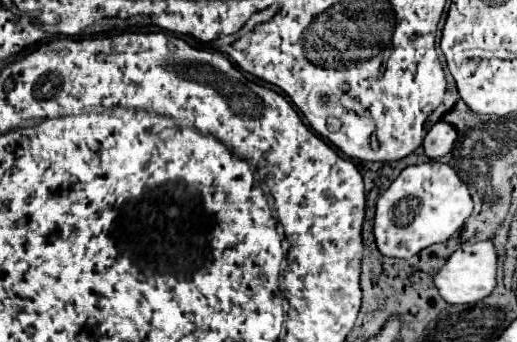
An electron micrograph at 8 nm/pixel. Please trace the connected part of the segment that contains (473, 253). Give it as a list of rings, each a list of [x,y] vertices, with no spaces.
[[[492,239],[478,241],[472,245],[460,245],[446,265],[436,273],[434,285],[438,287],[440,295],[452,303],[452,305],[464,305],[464,303],[476,303],[482,301],[492,293],[496,287],[496,269],[498,269],[498,253]]]

